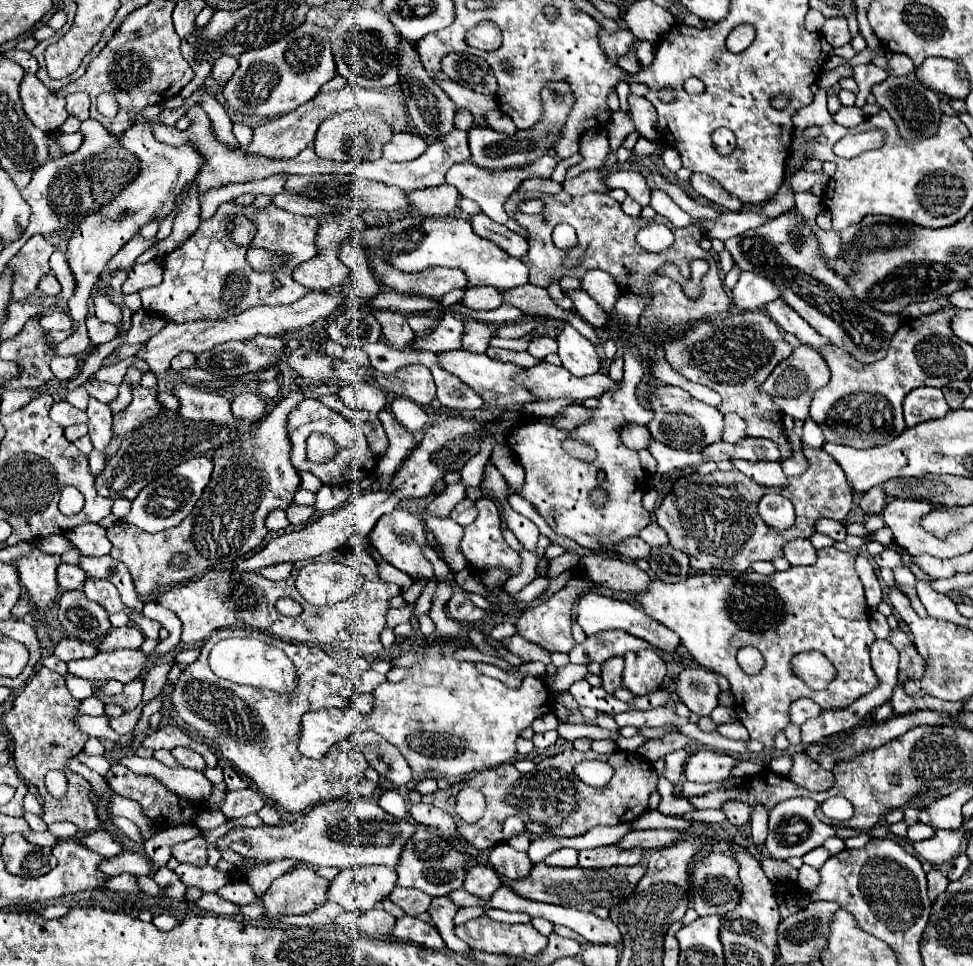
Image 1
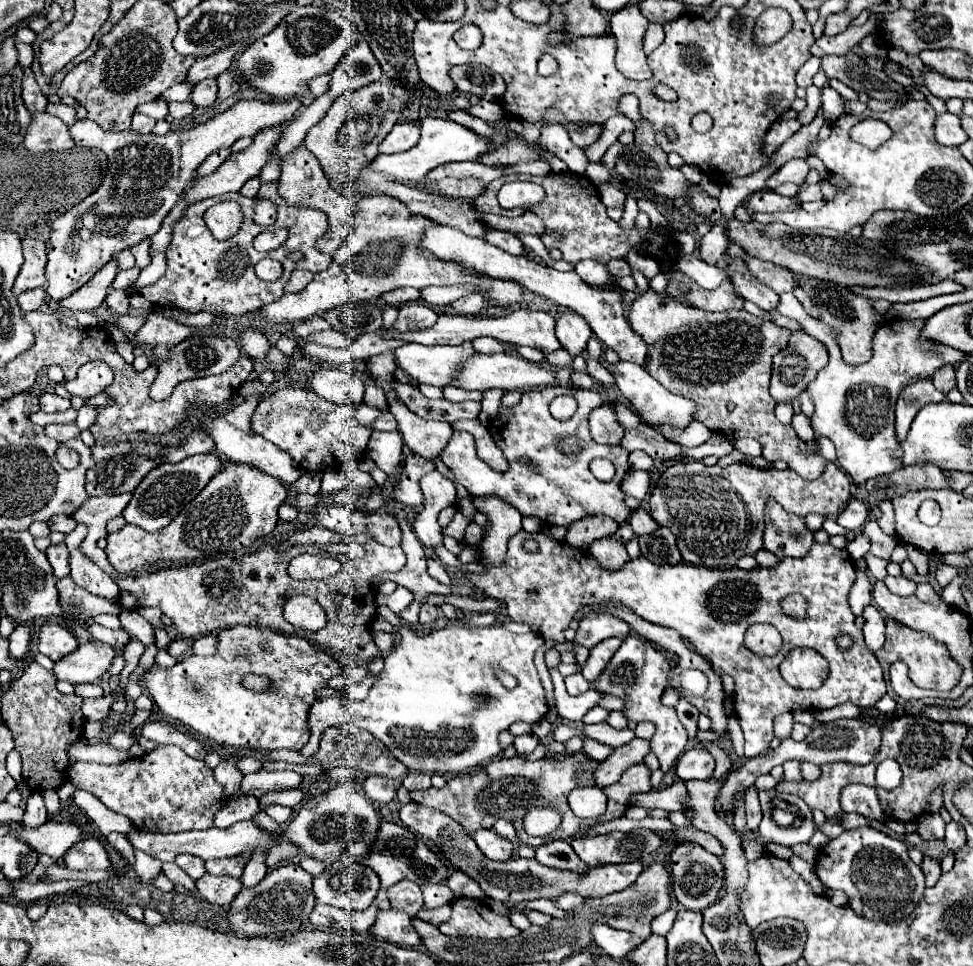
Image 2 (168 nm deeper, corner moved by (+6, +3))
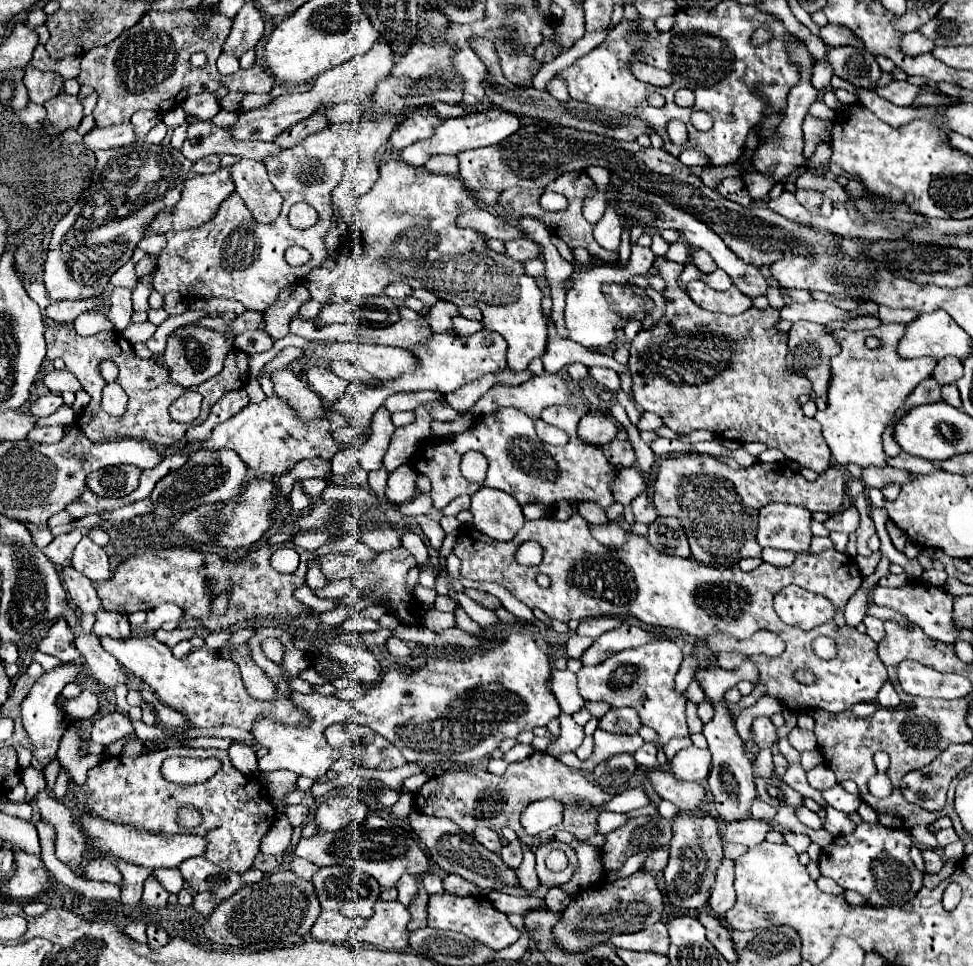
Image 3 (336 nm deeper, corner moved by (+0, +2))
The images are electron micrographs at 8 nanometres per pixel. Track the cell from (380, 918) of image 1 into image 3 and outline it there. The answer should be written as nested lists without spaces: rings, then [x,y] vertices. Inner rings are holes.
[[[323,910],[319,918],[315,920],[311,934],[315,940],[331,942],[331,944],[343,944],[347,940],[347,934],[355,930],[363,920],[353,920],[345,918],[345,914],[333,912],[333,910]]]

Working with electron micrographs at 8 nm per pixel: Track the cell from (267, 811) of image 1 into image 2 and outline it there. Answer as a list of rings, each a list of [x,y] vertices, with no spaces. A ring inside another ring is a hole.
[[[269,805],[269,807],[265,809],[265,813],[267,813],[271,819],[275,819],[279,825],[285,825],[285,823],[291,819],[293,809],[291,809],[291,807],[283,807],[283,805]]]

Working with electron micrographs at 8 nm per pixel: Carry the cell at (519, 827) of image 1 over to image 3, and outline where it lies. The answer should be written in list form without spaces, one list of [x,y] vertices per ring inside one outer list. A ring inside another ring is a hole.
[[[503,828],[501,830],[503,836],[503,848],[500,850],[499,856],[507,866],[517,869],[523,860],[523,850],[517,834],[511,828]]]

